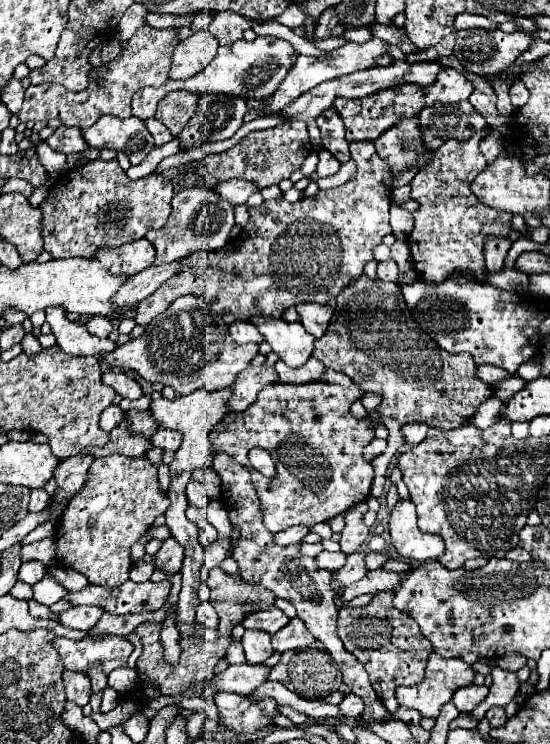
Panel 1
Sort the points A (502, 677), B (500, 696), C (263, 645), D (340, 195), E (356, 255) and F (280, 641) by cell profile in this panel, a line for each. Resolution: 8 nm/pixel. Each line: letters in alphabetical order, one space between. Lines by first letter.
A B
C
D E
F

